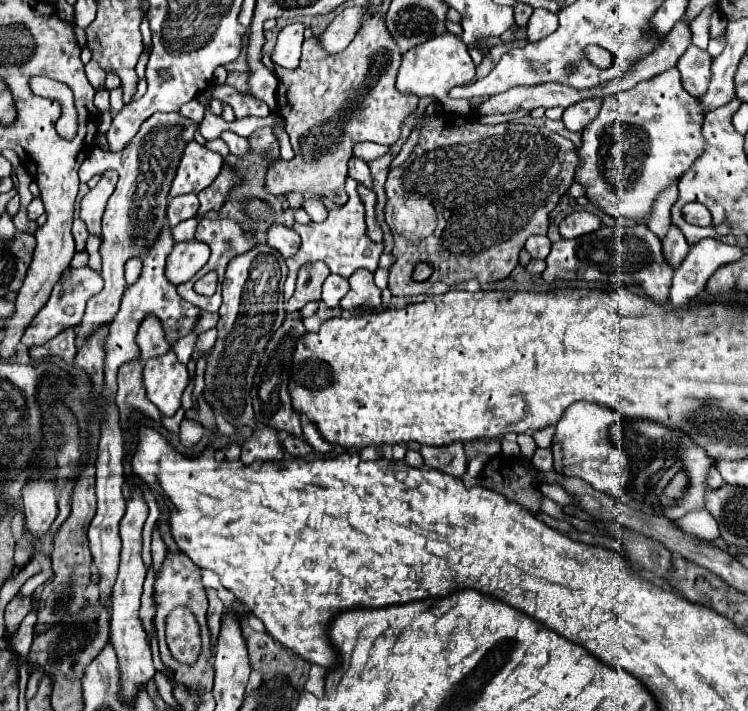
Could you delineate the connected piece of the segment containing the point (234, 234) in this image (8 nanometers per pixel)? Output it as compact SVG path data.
M203 218L197 224L195 240L205 242L211 250L209 262L199 270L195 280L203 278L207 272L217 270L219 272L219 284L223 282L225 268L229 264L229 258L237 254L249 252L249 248L263 242L257 236L247 236L237 220L233 218Z

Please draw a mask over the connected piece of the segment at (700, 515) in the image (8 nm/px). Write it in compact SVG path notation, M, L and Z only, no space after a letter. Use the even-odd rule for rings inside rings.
M695 510L695 512L689 512L685 514L683 518L679 518L677 522L673 522L681 532L687 532L687 534L693 534L697 536L699 540L705 540L705 542L713 542L719 538L719 528L717 528L717 522L715 518L707 512L707 510Z

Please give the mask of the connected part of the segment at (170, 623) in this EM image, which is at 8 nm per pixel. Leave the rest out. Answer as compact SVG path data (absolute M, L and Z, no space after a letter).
M177 606L167 616L167 646L181 664L195 664L201 652L201 632L189 608Z

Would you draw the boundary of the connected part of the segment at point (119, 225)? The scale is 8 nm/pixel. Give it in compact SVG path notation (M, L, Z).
M155 112L147 118L135 138L119 152L93 150L85 158L79 168L80 182L87 183L94 175L103 174L105 170L117 170L119 182L115 192L111 194L105 214L103 214L103 242L101 242L101 258L103 258L103 280L105 288L87 302L87 312L83 316L77 332L77 344L85 342L97 328L113 322L113 316L119 312L121 296L125 292L125 262L131 258L145 258L149 252L149 244L157 240L161 232L161 224L165 224L165 212L169 206L169 188L173 176L177 172L177 164L183 154L183 146L193 140L193 132L197 124L189 118L183 118L177 112Z

